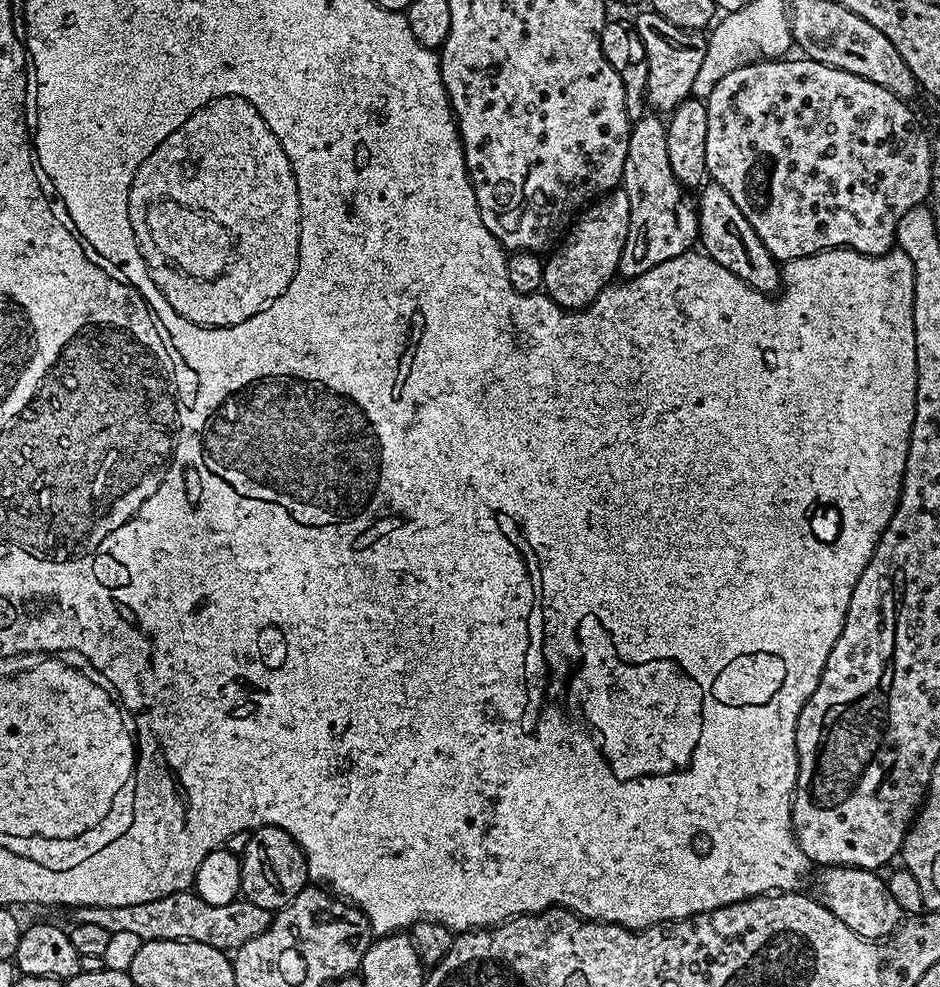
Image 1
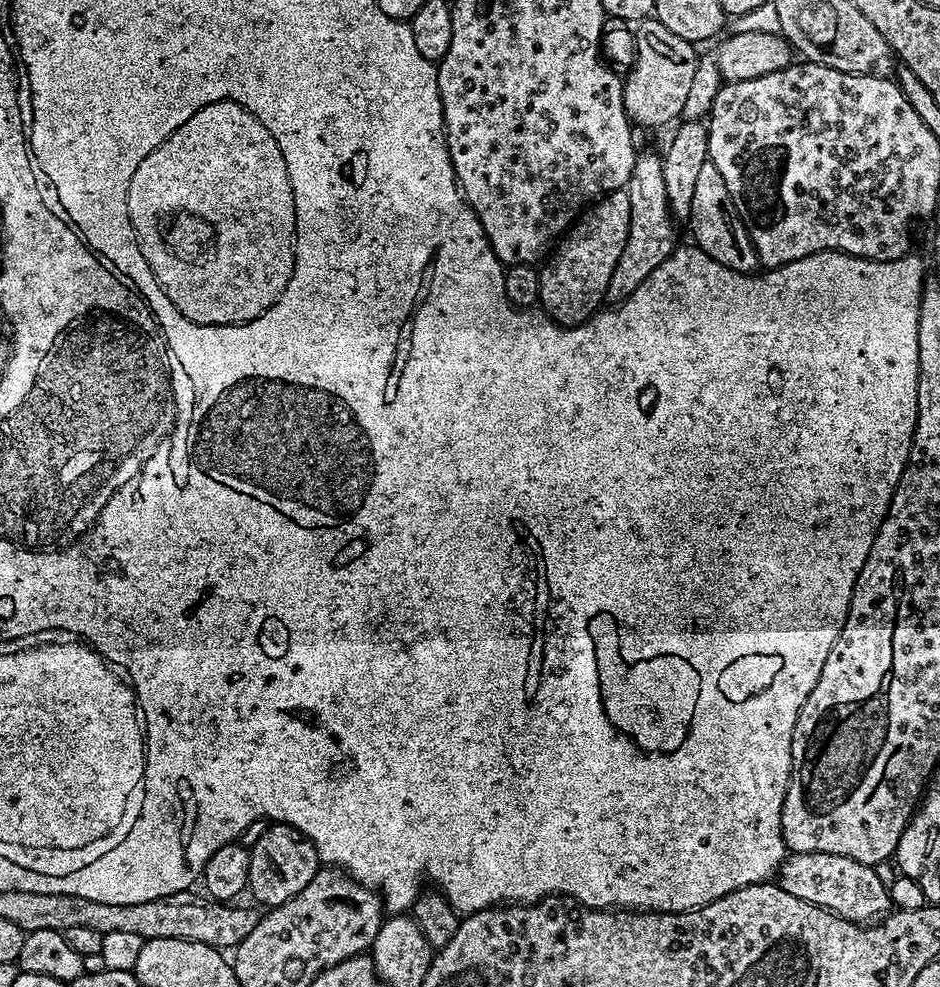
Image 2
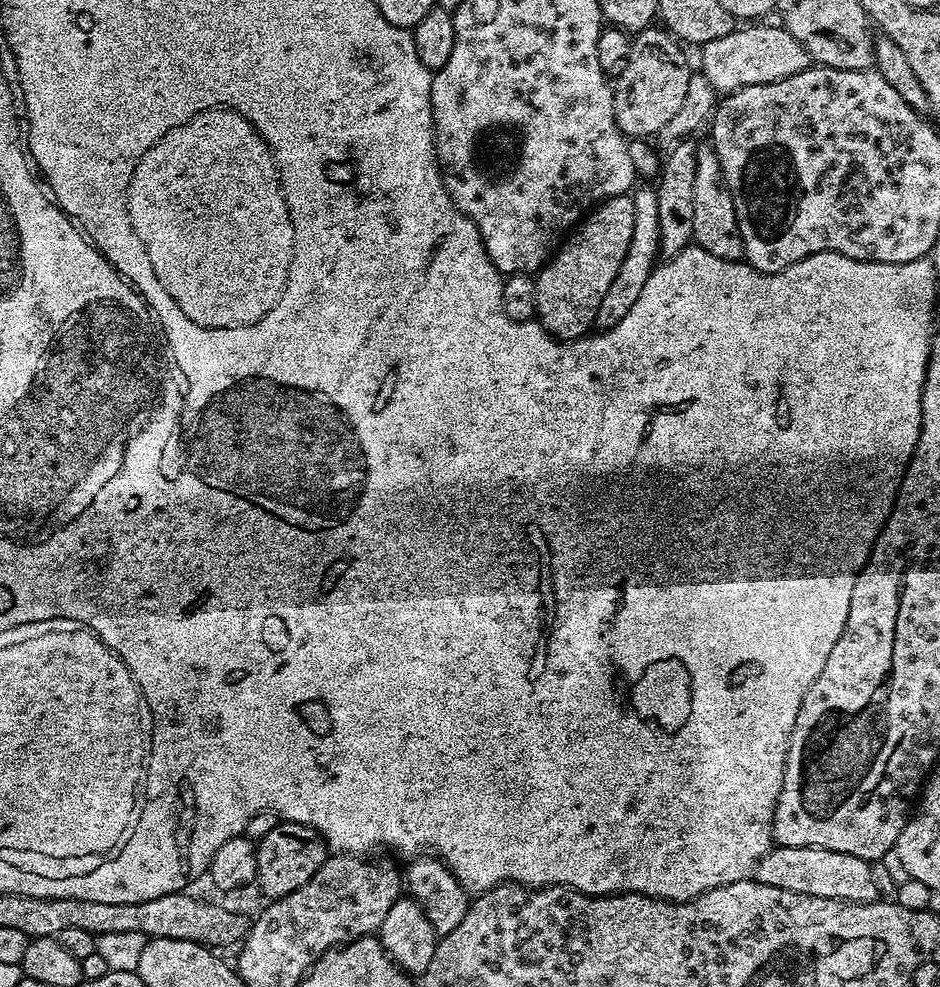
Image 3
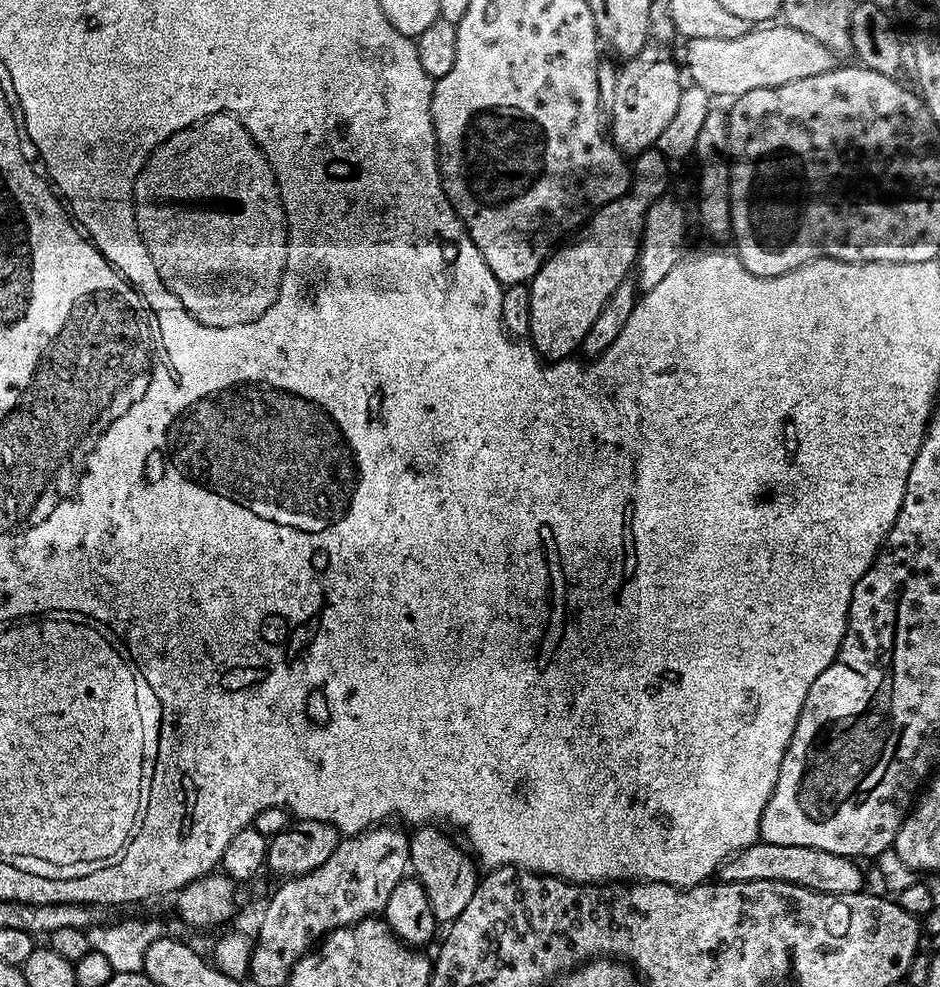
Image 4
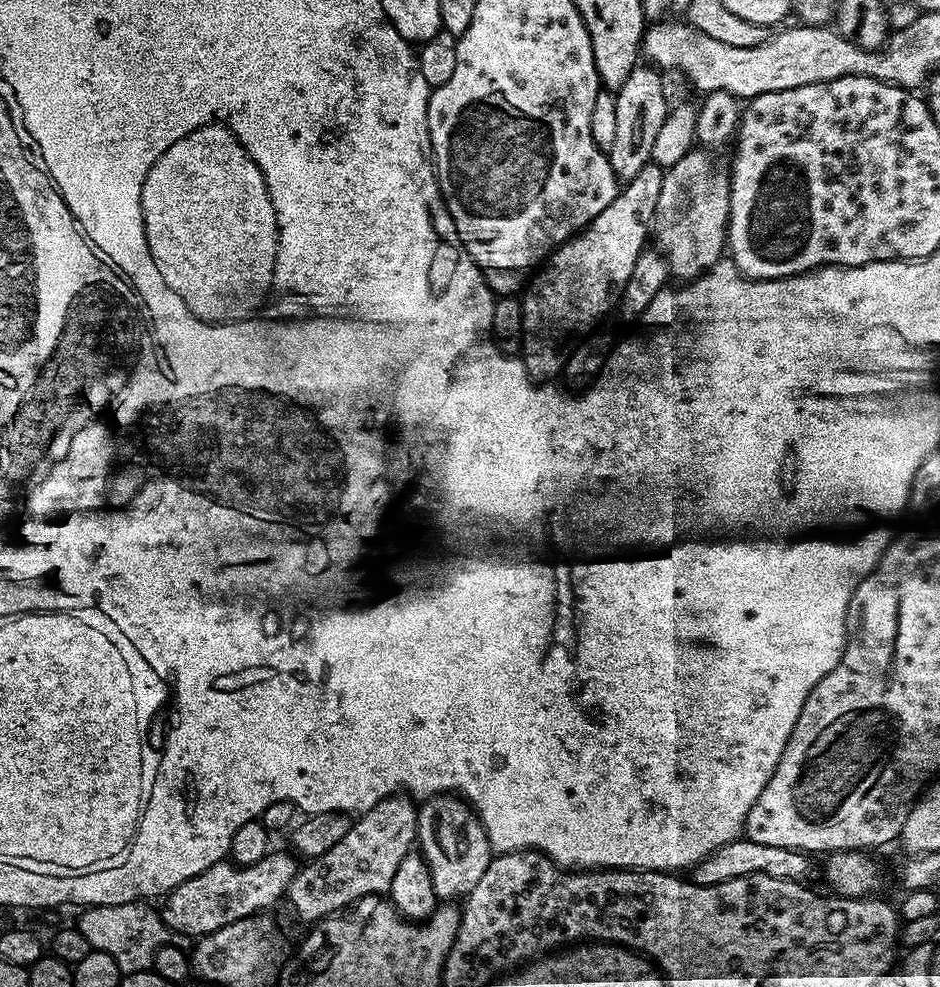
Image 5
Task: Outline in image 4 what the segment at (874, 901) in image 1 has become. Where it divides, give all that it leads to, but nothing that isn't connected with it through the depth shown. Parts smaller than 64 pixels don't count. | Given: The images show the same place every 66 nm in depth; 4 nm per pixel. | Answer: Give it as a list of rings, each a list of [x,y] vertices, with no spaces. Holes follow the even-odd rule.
[[[757,842],[736,852],[718,869],[718,876],[725,884],[734,882],[786,882],[809,888],[815,892],[850,894],[865,887],[864,876],[855,859],[850,856],[830,854],[810,846],[778,846]]]

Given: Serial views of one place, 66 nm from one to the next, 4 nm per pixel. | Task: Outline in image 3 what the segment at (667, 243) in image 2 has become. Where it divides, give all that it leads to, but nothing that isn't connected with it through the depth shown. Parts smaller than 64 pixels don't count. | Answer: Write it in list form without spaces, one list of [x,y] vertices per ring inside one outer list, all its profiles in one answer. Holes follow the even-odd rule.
[[[652,186],[639,188],[631,193],[634,202],[634,234],[630,234],[630,250],[626,250],[626,258],[622,258],[618,274],[606,289],[606,295],[602,297],[602,306],[598,306],[595,327],[600,330],[613,328],[618,322],[622,322],[622,318],[626,318],[626,314],[630,314],[630,306],[638,302],[638,294],[642,294],[642,286],[646,286],[646,278],[650,278],[660,256],[656,189]]]

